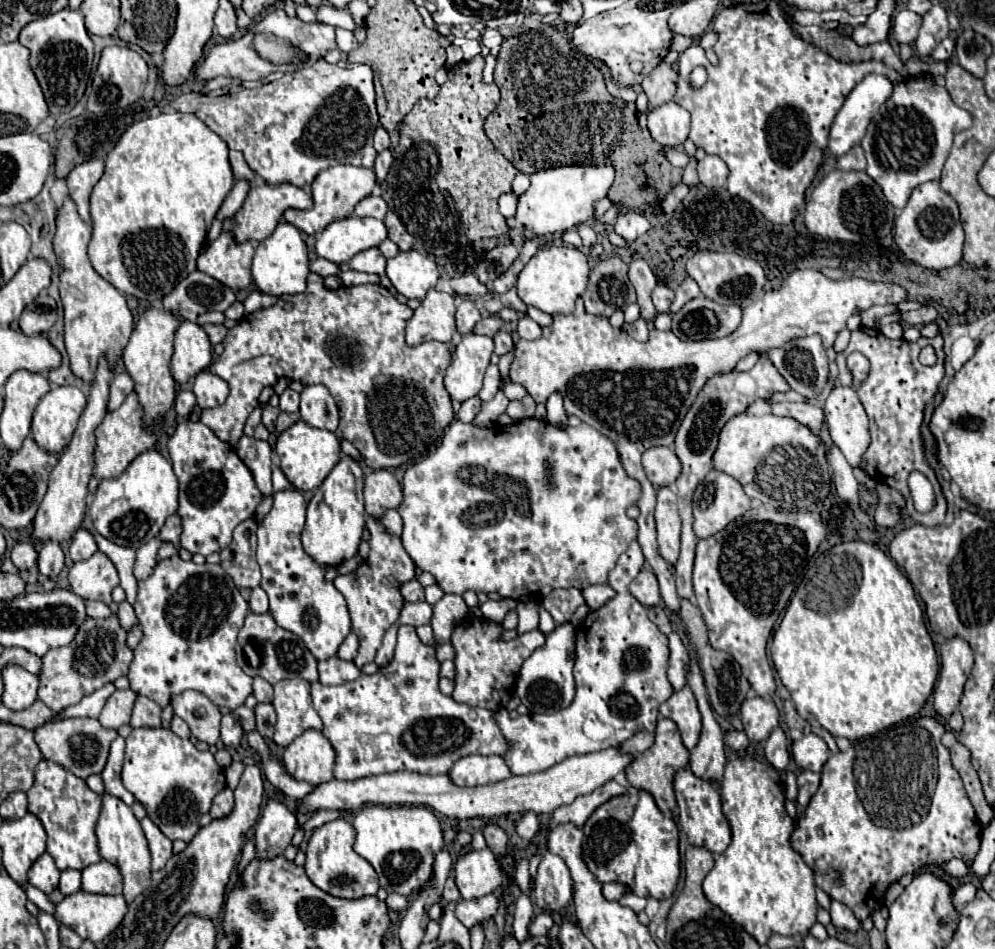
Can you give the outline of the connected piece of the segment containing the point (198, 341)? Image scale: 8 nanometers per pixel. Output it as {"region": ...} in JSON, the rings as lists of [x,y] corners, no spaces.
{"region":[[[182,321],[176,339],[170,373],[178,383],[186,383],[212,361],[212,345],[206,331],[192,321]]]}

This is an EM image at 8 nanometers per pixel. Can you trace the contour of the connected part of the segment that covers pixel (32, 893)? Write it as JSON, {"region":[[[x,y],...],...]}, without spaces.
{"region":[[[24,883],[24,893],[26,893],[26,897],[28,897],[36,907],[40,907],[40,909],[46,911],[46,913],[54,913],[54,905],[48,901],[48,897],[46,897],[40,889],[36,889],[34,885]]]}

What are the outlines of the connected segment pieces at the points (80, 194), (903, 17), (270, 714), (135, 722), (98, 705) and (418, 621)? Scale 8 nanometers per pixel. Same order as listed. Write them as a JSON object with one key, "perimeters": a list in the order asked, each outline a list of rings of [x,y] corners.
{"perimeters":[[[[90,159],[80,165],[76,165],[68,175],[68,189],[70,197],[74,199],[80,217],[90,223],[90,211],[88,211],[88,199],[94,189],[94,185],[100,181],[104,173],[104,159]]],[[[902,9],[896,13],[894,17],[894,39],[898,43],[912,43],[918,37],[918,29],[922,25],[922,17],[918,17],[914,11],[910,9]]],[[[258,703],[256,709],[256,731],[262,737],[272,737],[274,735],[274,723],[276,723],[276,711],[270,703]]],[[[138,697],[136,699],[136,705],[134,705],[134,711],[132,711],[132,719],[130,719],[130,725],[132,729],[138,729],[138,727],[162,727],[162,707],[154,701],[150,701],[148,697]]],[[[108,683],[108,685],[104,685],[102,689],[94,691],[92,695],[86,695],[78,705],[66,707],[66,709],[60,711],[58,715],[54,715],[50,721],[60,721],[60,719],[66,719],[66,717],[92,717],[92,719],[96,719],[98,713],[102,711],[106,699],[108,699],[114,691],[116,691],[114,685]]],[[[426,601],[404,603],[398,623],[420,627],[420,625],[428,625],[430,623],[430,617],[432,617],[432,607]]]]}

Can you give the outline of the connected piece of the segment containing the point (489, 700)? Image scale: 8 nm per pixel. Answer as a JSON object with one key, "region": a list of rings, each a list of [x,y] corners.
{"region":[[[466,617],[464,623],[458,623],[454,627],[452,645],[456,649],[456,657],[454,657],[454,663],[456,663],[454,683],[456,683],[456,687],[454,687],[452,697],[458,703],[466,703],[470,707],[484,707],[490,711],[502,709],[512,697],[522,661],[526,657],[530,657],[530,653],[538,645],[542,645],[542,641],[546,641],[538,629],[524,633],[508,643],[500,641],[500,633],[502,633],[502,627],[498,623],[488,621],[488,619],[474,621],[472,617]]]}

